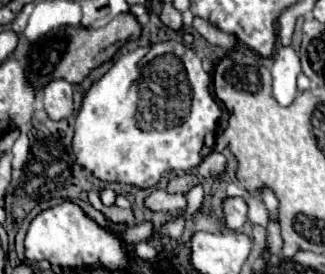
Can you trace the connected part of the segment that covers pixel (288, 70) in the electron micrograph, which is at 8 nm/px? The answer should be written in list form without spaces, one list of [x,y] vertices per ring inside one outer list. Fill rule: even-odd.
[[[278,47],[274,53],[272,79],[274,97],[280,105],[290,105],[296,99],[296,77],[300,75],[300,59],[292,47]]]

